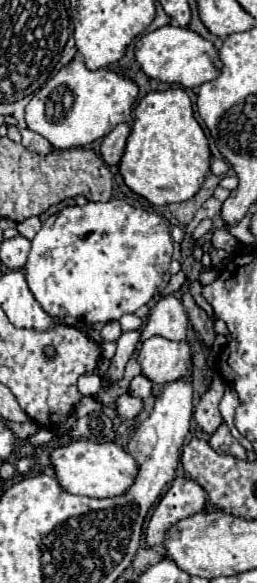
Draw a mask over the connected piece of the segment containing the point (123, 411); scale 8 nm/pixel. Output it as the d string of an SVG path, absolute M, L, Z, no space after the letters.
M122 395L122 399L118 401L118 415L122 419L134 419L142 409L142 401L130 395Z

